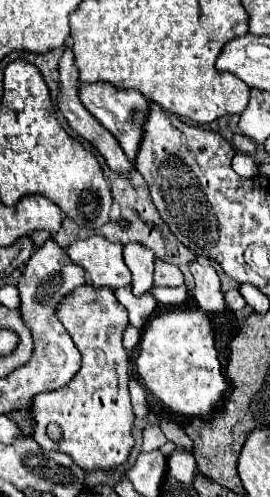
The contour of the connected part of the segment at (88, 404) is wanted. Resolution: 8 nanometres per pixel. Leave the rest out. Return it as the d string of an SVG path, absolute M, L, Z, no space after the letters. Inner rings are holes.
M85 283L85 285L77 287L75 293L65 297L57 305L55 313L57 313L61 325L71 335L75 347L81 351L83 365L81 365L79 373L65 387L50 394L39 393L33 397L33 403L29 409L31 417L35 421L33 439L41 445L43 451L59 451L59 453L69 455L73 459L73 463L79 465L85 473L117 469L119 465L127 463L129 453L135 447L135 439L133 439L135 415L131 411L131 399L129 399L129 387L127 387L129 385L129 355L123 347L123 333L129 325L127 309L117 301L113 289L93 287L93 285ZM49 423L57 423L63 429L63 443L53 443L47 439L45 429Z

